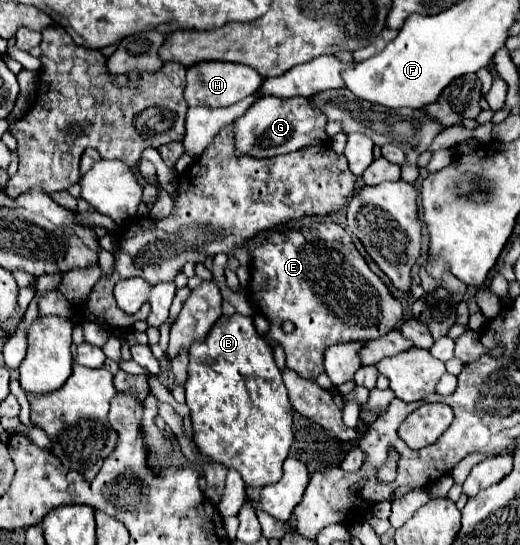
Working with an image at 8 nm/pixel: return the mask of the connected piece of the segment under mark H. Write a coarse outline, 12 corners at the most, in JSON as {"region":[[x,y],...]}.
{"region":[[200,62],[186,70],[188,106],[226,108],[264,78],[250,66]]}

